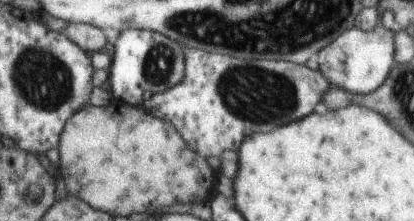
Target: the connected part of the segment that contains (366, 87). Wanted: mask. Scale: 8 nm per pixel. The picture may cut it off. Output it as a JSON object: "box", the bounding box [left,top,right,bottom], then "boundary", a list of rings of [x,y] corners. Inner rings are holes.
{"box":[318,23,395,95],"boundary":[[[377,23],[371,31],[356,26],[341,33],[318,53],[319,71],[330,84],[355,95],[367,95],[379,89],[395,62],[395,31]]]}

